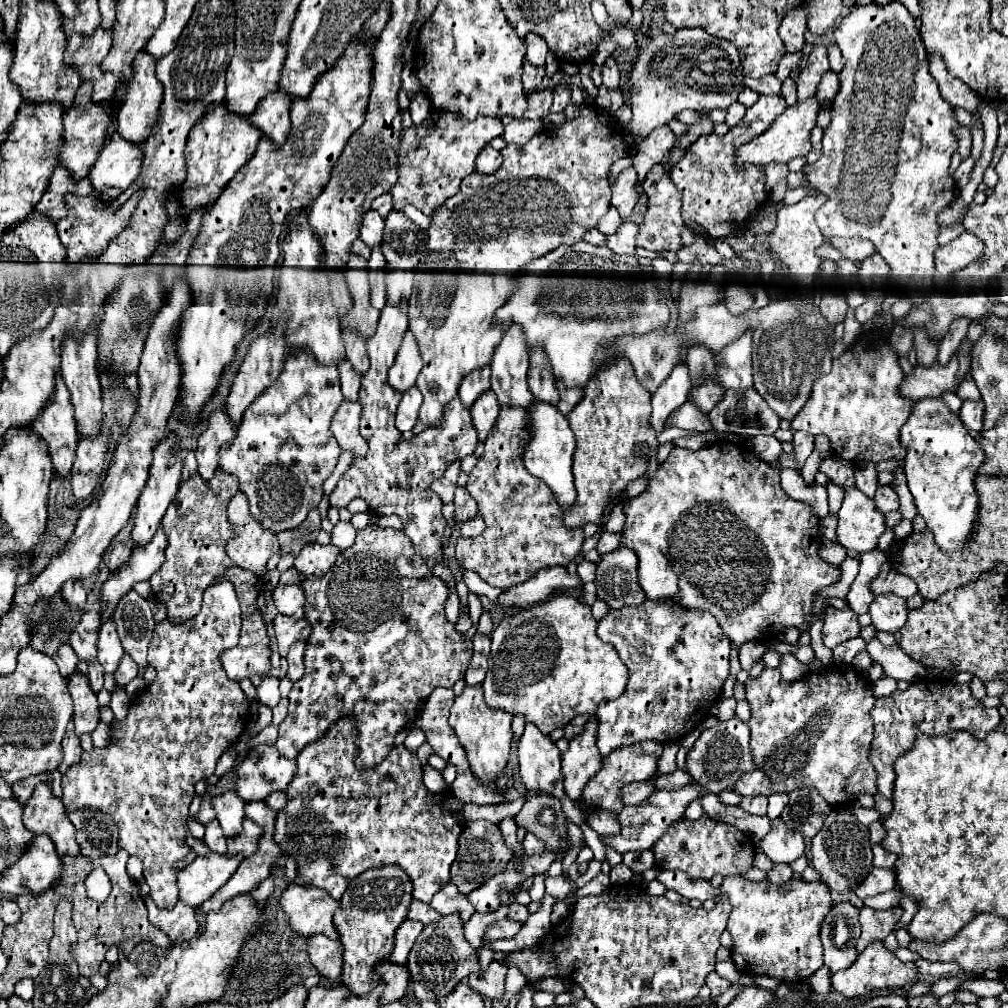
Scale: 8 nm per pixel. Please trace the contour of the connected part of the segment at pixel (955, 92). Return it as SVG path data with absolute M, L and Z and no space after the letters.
M937 55L929 57L929 71L935 77L935 81L939 83L941 95L951 103L953 109L957 109L957 107L967 109L967 111L977 109L977 105L981 103L981 97L973 89L969 89L961 79L949 75L945 63Z

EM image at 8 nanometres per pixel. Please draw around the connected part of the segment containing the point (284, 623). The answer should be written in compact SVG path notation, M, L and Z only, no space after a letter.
M277 615L275 617L275 635L277 635L277 643L279 643L279 653L281 653L281 657L285 657L293 641L309 639L311 623L307 621L307 617L289 619L287 615Z

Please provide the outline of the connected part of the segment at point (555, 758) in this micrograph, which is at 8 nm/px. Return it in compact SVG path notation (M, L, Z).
M533 723L525 725L525 733L519 739L519 773L523 779L523 785L529 791L537 791L537 793L553 793L557 795L562 803L562 809L566 818L580 826L585 819L585 815L580 809L579 803L572 801L567 797L564 791L564 777L561 771L561 753L555 747L555 743L549 739L549 735L543 735Z

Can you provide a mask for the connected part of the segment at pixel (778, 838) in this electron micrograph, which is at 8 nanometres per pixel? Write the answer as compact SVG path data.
M771 819L771 831L759 841L759 849L773 863L791 863L805 853L805 837L785 825L783 819Z

